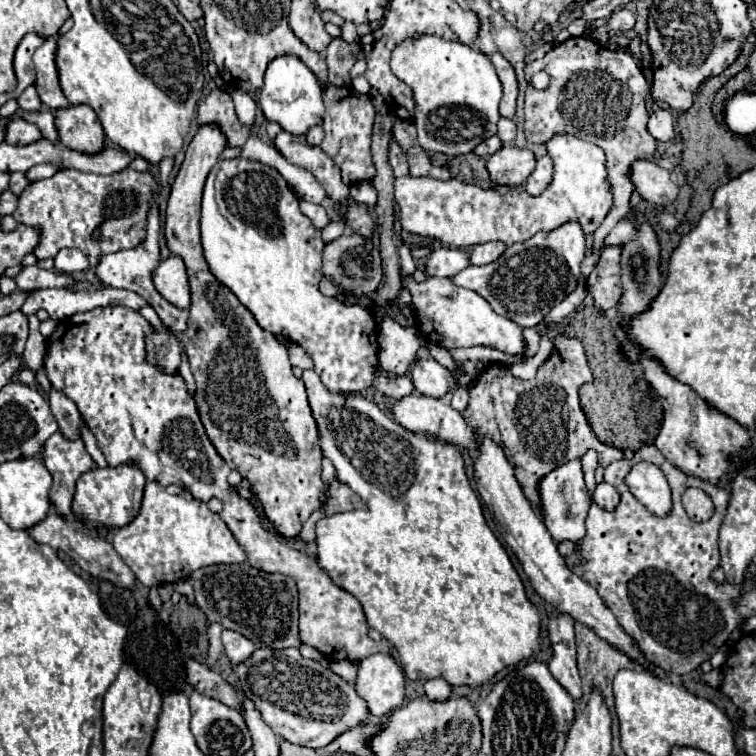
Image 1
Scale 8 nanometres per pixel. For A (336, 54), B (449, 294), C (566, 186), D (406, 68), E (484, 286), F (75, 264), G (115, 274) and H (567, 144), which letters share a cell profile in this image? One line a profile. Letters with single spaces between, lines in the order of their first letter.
A
B
C H
D
E
F
G

